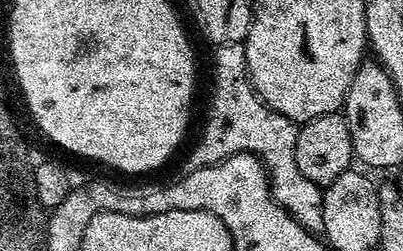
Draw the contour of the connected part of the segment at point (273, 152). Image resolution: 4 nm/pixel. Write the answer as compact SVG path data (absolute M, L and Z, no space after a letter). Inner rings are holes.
M244 43L223 44L214 52L217 53L213 56L213 105L209 108L205 129L189 156L190 165L193 168L205 168L208 164L217 164L240 152L258 156L269 174L273 197L302 226L314 234L320 233L323 226L323 188L311 182L311 178L303 178L303 174L299 174L299 165L295 162L298 125L271 110L254 90L253 83L249 81Z

